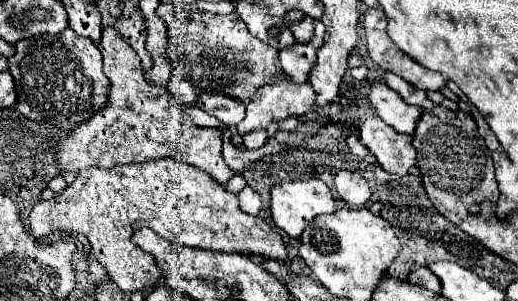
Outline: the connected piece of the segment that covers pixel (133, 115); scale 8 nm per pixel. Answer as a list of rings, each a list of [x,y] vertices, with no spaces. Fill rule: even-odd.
[[[115,28],[103,30],[103,36],[97,46],[103,56],[105,76],[111,80],[111,102],[107,102],[107,106],[99,110],[99,114],[93,114],[87,122],[75,126],[75,134],[63,138],[63,144],[67,148],[63,154],[57,154],[57,162],[61,164],[61,168],[75,174],[77,170],[87,166],[113,168],[117,164],[147,162],[151,158],[169,156],[209,172],[217,182],[225,184],[229,178],[233,178],[237,172],[227,166],[221,154],[221,130],[195,126],[187,118],[185,108],[169,96],[169,90],[149,86],[143,78],[141,60],[137,52],[127,42],[119,40],[123,38],[115,32]],[[109,44],[113,44],[113,50]],[[129,58],[137,58],[137,62],[129,62]],[[103,142],[107,142],[107,148],[103,146]]]

